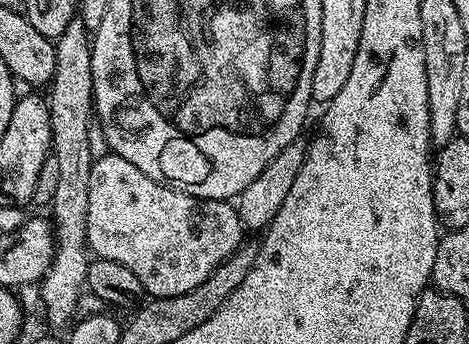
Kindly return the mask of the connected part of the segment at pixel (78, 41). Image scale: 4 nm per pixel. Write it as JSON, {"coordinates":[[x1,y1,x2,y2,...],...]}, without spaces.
{"coordinates":[[74,18,61,36,55,40,55,74,47,85,47,103,50,112,50,138,52,140,51,160,57,165,59,179,55,198,51,205,51,223,55,247,53,261,45,271,45,277,39,282,41,288,41,304,45,307,45,316,53,324,68,325,78,315,85,279,89,269,91,253,87,247,85,231,87,230,87,190,91,190,91,166,94,156,91,154,91,141,87,139,87,130,95,123,95,109,93,106,93,75,91,74,91,32,85,29,81,18]]}

